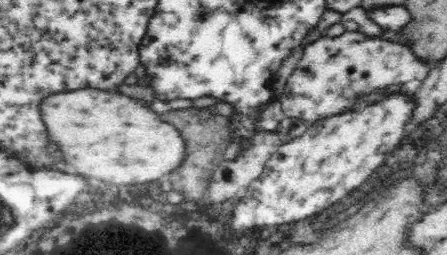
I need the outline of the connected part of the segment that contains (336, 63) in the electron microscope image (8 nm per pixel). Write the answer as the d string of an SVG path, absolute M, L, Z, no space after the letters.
M344 31L338 37L321 36L304 49L298 66L294 69L284 88L281 109L285 116L294 121L306 120L313 122L338 116L339 114L357 109L356 99L368 96L390 85L403 85L409 81L419 79L423 81L429 74L429 68L422 60L414 55L411 47L394 41L369 37L360 31Z

